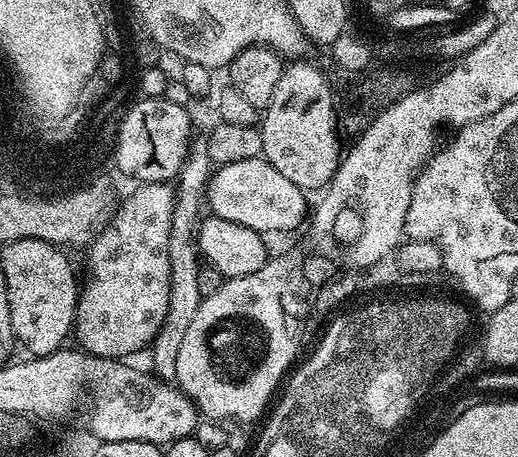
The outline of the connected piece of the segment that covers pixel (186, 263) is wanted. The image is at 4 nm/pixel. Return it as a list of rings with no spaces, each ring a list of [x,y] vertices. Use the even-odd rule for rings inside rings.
[[[196,142],[191,145],[186,162],[182,165],[181,172],[176,180],[175,200],[172,212],[172,228],[169,234],[168,254],[170,272],[169,312],[165,317],[160,332],[150,346],[152,352],[152,372],[159,380],[172,382],[176,376],[176,359],[180,352],[192,319],[196,316],[196,309],[202,303],[204,292],[200,290],[200,272],[198,262],[197,223],[203,209],[206,185],[212,173],[212,163],[207,154],[205,143]]]

